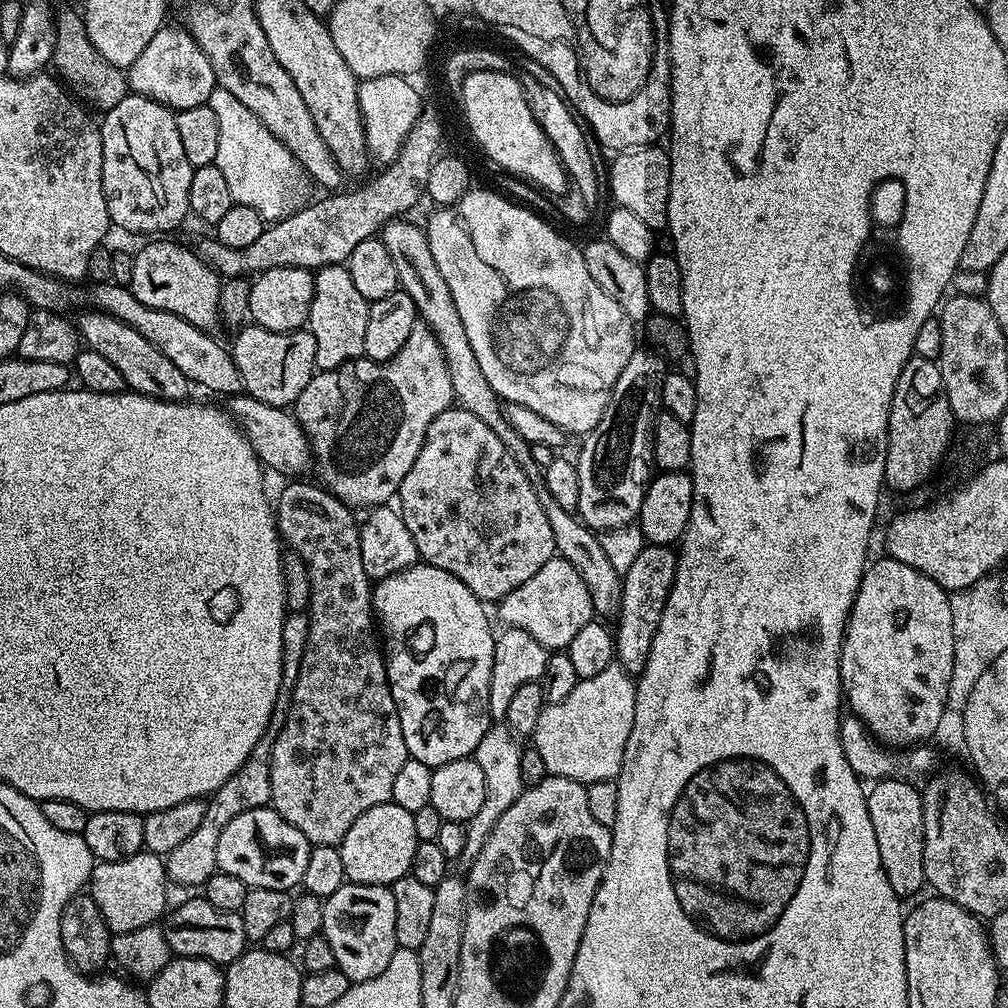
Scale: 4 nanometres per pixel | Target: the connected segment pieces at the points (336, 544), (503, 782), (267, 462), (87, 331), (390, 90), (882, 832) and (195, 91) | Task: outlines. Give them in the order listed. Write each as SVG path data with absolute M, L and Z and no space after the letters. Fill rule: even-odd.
M300 482L285 483L288 485L281 490L280 501L275 501L274 511L283 543L287 547L289 544L308 567L308 584L312 593L306 605L308 641L296 685L292 688L292 704L285 715L282 730L272 744L270 804L277 814L290 822L290 826L294 826L294 830L302 830L309 845L338 846L346 838L346 830L350 830L366 810L374 810L374 806L391 801L394 778L410 757L406 738L402 738L402 722L398 722L398 710L388 685L386 656L374 623L373 585L366 570L362 570L357 513L319 483L296 483Z
M495 723L488 728L482 741L479 742L474 753L474 758L481 767L483 777L486 779L486 797L478 814L467 821L467 842L464 847L463 857L468 860L475 859L485 845L486 838L493 832L497 820L514 804L526 787L522 772L522 756L519 744L509 732L506 724Z
M237 394L227 401L227 411L233 420L240 425L240 429L244 432L244 437L250 442L250 446L259 456L261 463L265 469L273 468L276 472L288 476L284 478L296 478L299 472L304 472L313 467L312 458L312 441L308 439L308 435L304 433L304 428L296 421L295 415L288 408L275 408L266 402L258 402L258 398L247 394Z
M91 310L85 314L81 320L78 320L78 331L82 337L83 343L87 347L98 350L102 358L108 359L110 363L122 374L125 385L131 391L142 392L146 396L157 396L160 400L183 400L187 401L188 388L190 381L158 346L150 346L138 330L134 330L126 322L114 318L109 312Z
M379 76L360 80L358 84L358 106L364 123L364 137L369 157L380 166L395 163L414 122L418 122L422 111L420 96L411 79L402 76Z
M904 778L875 781L867 789L868 813L874 825L874 838L878 838L878 854L894 886L894 894L901 898L912 896L925 887L924 878L924 802L919 787Z
M165 26L150 38L146 50L134 58L134 62L126 69L129 89L135 95L148 96L167 108L179 110L190 106L202 106L208 103L210 94L218 86L214 66L210 66L210 58L198 46L187 27L171 28Z

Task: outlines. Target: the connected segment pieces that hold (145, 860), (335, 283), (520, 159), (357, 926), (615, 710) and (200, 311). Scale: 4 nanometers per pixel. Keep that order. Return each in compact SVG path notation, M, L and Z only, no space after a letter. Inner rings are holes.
M147 850L135 852L124 860L97 863L90 877L90 895L98 902L98 910L102 910L102 918L113 934L142 930L142 926L157 923L169 907L168 888L165 861Z
M331 264L315 273L314 298L310 302L307 331L314 334L316 367L321 372L341 368L364 356L369 300L362 298L344 264Z
M478 70L470 74L458 90L464 99L464 120L476 139L476 144L497 164L511 174L548 194L568 191L570 181L554 146L532 113L530 100L524 97L524 88L512 77L511 71Z
M345 882L334 894L324 900L324 926L322 934L326 942L330 942L330 950L334 950L336 967L346 974L352 984L366 982L378 978L386 966L390 966L390 958L394 958L397 950L396 935L394 934L394 894L391 887L383 884L353 884Z
M613 662L602 674L581 679L562 702L545 704L530 737L544 763L543 771L585 786L615 780L622 770L626 742L634 726L635 701L636 680L619 662Z
M156 238L140 253L135 253L132 261L131 290L142 302L151 308L166 310L186 318L194 326L212 330L221 319L219 310L219 292L221 277L217 276L206 261L196 255L191 247L183 248L180 244L171 244L168 238Z

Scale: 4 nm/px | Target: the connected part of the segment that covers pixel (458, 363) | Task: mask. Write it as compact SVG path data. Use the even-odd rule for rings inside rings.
M393 218L380 229L378 239L384 243L386 250L390 250L394 270L398 270L400 288L406 294L410 294L419 319L436 335L438 346L442 346L442 354L450 370L450 384L455 403L470 410L470 414L482 418L482 422L486 422L486 426L490 426L490 430L494 430L494 434L502 438L506 450L514 454L526 478L530 478L530 482L537 489L538 502L542 502L546 518L550 518L550 530L554 533L557 555L570 562L582 574L583 581L590 590L595 615L600 618L608 618L604 616L610 615L611 612L613 615L619 609L623 584L621 575L608 561L608 555L604 552L595 531L580 521L569 509L558 506L558 502L554 502L554 494L550 494L550 490L544 488L544 474L538 462L534 462L531 447L508 424L500 397L490 386L490 382L486 382L486 374L482 374L482 366L478 366L478 358L474 358L474 350L470 347L470 338L466 338L466 326L462 326L462 318L458 318L450 286L446 286L446 278L442 278L438 266L434 266L434 254L430 254L427 231L421 225L419 228L418 225L411 224L408 218Z

